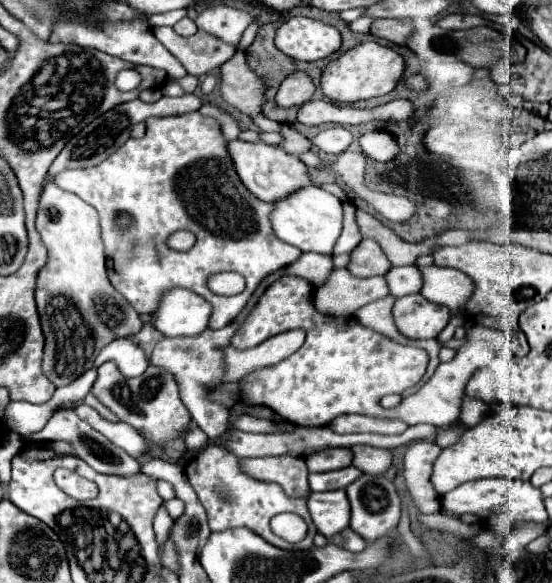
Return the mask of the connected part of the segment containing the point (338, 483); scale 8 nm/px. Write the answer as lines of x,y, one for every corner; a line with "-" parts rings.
349,465
345,469
335,469
327,473
311,473
309,475
309,487
311,491
333,491
333,489
345,489
355,479
359,479
363,473
359,473
357,467

